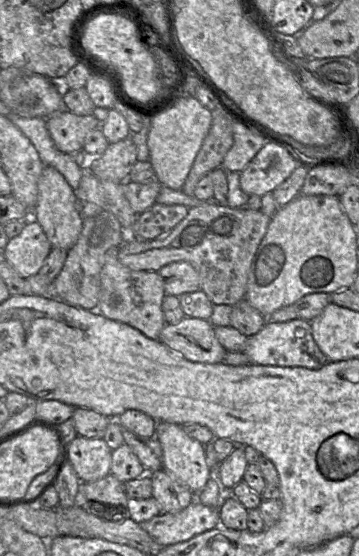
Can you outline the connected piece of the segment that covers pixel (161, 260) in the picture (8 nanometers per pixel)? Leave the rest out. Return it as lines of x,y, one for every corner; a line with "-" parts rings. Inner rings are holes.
211,201
209,204
204,204
201,206
189,208
188,214
179,224
177,224
168,234
160,235
156,239
153,239
153,240
128,239
128,234
127,234
126,242
124,242
119,247
118,260
124,266
127,266
128,268
135,271
155,271
155,272
158,272
163,266
169,263
186,261
190,263
199,273
201,290
207,295
207,297
214,305
225,304
225,305
234,306
240,300
245,298
246,291
247,291
247,279
248,279
249,269
250,269
253,257
257,251
257,248
260,245
267,231
270,220
271,220
271,217
263,214
260,210
253,211
248,208
230,208
228,206
221,206
215,201

